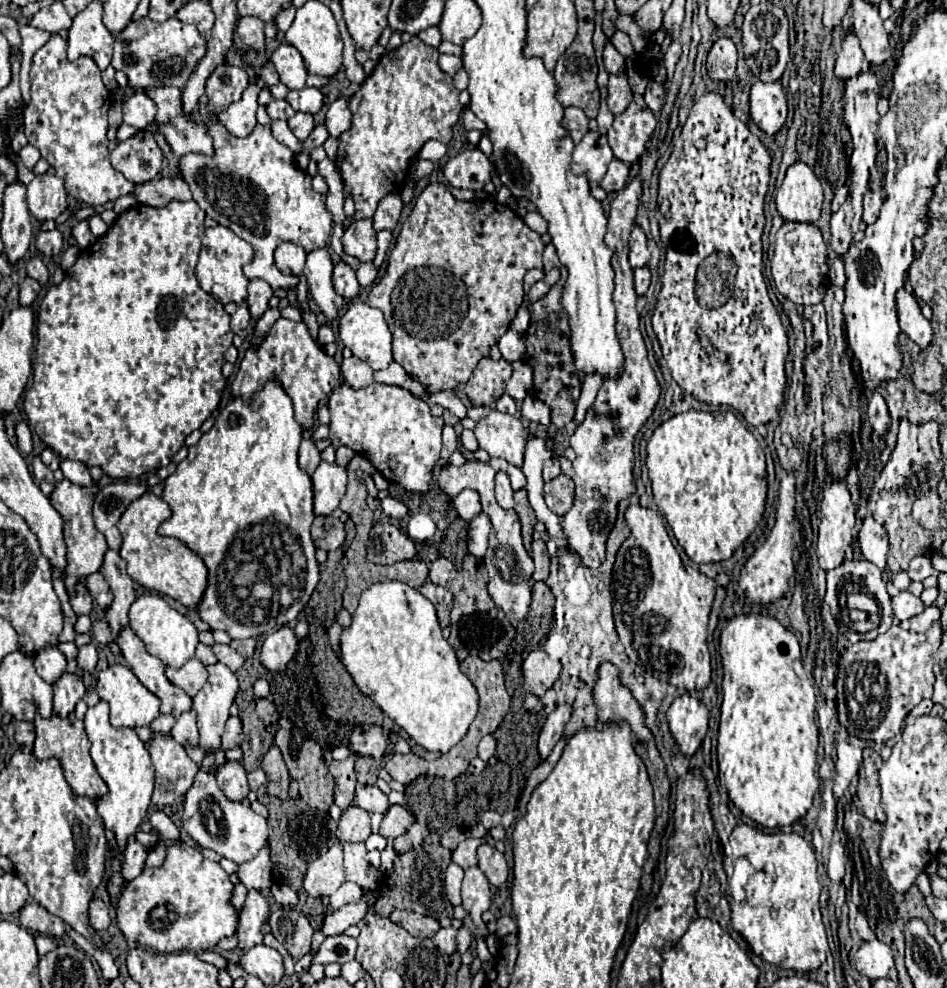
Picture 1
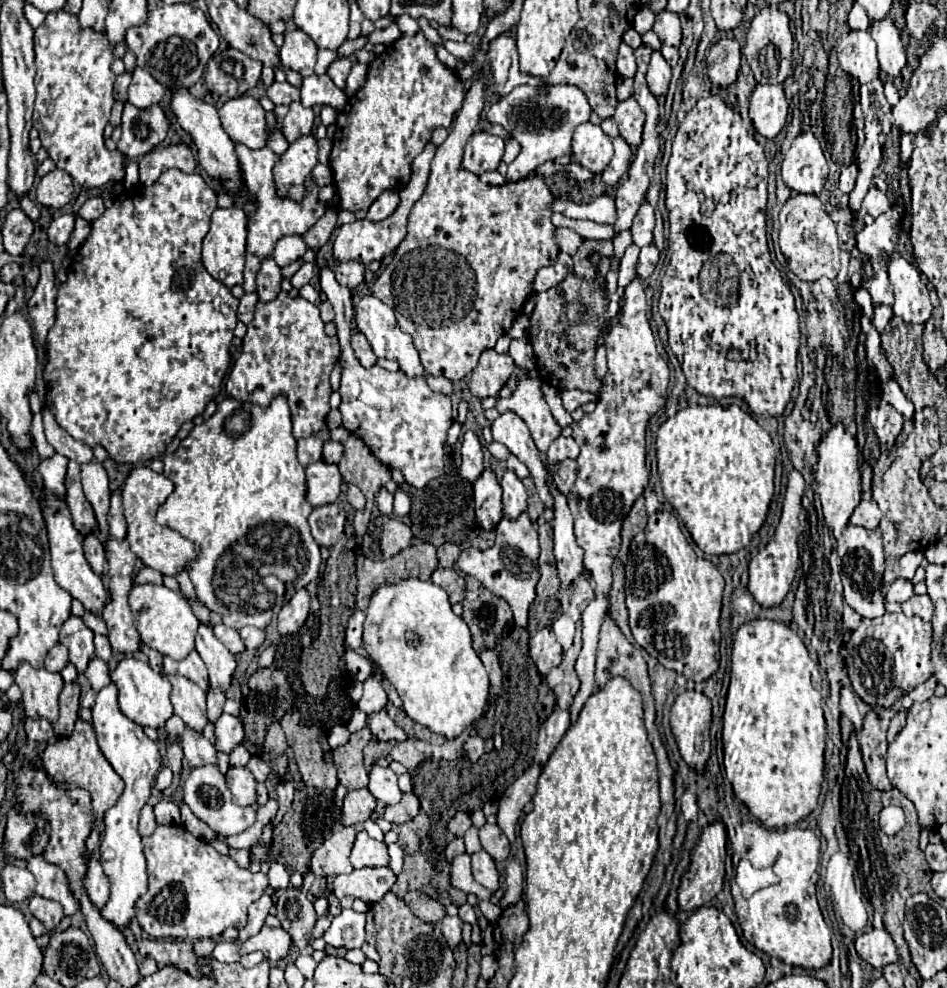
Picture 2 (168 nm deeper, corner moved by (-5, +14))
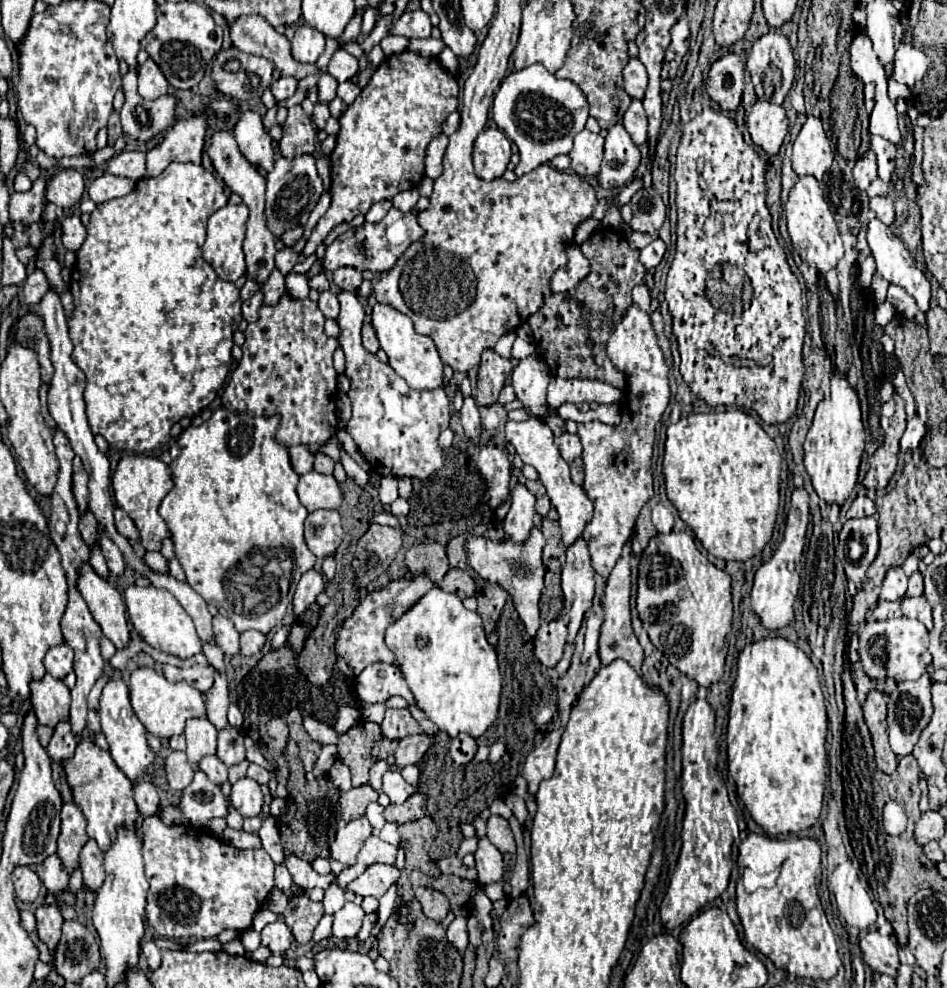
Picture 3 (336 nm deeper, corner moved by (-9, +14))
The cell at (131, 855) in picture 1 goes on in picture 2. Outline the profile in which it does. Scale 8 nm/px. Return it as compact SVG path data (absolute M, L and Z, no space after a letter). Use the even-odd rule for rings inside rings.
M146 804L146 806L142 808L142 814L140 814L138 834L140 834L142 838L146 838L146 836L150 836L154 830L156 830L156 822L154 822L154 814L152 814L152 806Z

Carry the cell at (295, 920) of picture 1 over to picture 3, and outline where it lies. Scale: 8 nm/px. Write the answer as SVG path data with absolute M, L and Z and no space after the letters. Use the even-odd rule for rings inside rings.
M300 896L288 902L288 908L282 916L288 928L292 930L296 942L308 944L312 940L312 932L316 924L324 916L324 908L322 908L322 902L314 902L308 896Z

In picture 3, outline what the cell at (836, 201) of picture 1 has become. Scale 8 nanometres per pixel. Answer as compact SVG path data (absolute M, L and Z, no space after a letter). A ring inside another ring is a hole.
M868 152L854 166L854 182L860 190L866 190L870 186L870 182L876 180L876 178L878 178L878 174L876 174L876 156L872 152Z

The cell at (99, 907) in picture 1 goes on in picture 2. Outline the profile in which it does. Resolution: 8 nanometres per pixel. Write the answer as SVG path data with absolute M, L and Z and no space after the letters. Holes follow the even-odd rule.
M90 858L90 862L88 862L88 874L84 878L84 886L86 886L88 898L92 900L92 904L98 910L102 910L102 906L106 906L106 902L110 898L110 884L108 884L108 878L106 878L100 862L94 858Z

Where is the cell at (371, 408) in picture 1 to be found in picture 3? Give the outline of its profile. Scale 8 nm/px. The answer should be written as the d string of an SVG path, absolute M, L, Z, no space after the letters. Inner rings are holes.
M340 292L338 294L340 300L340 316L338 316L338 324L340 324L340 336L338 342L346 354L346 376L350 378L350 400L352 400L352 418L346 426L346 432L354 438L358 450L362 452L362 456L370 462L370 468L378 474L378 476L408 476L408 478L420 478L426 480L432 472L436 472L438 468L442 468L444 464L444 452L438 446L438 436L442 430L448 428L450 424L450 400L444 392L444 388L438 390L412 390L404 378L400 378L392 366L384 364L376 354L370 354L364 346L362 346L362 322L364 322L364 308L358 302L354 292Z

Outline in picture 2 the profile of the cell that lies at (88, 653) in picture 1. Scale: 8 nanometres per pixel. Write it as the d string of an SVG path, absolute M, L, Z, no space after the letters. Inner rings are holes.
M90 658L90 662L88 662L88 668L86 668L86 672L84 672L84 676L88 678L88 682L92 684L92 688L98 692L98 690L102 690L104 686L108 686L110 684L110 676L108 676L108 666L106 666L106 662L102 662L100 658Z

